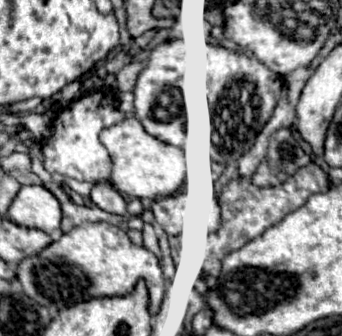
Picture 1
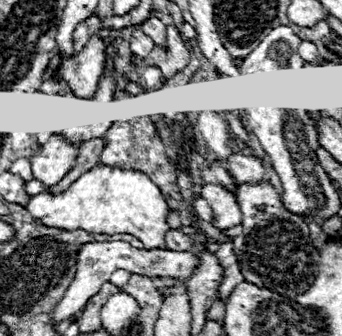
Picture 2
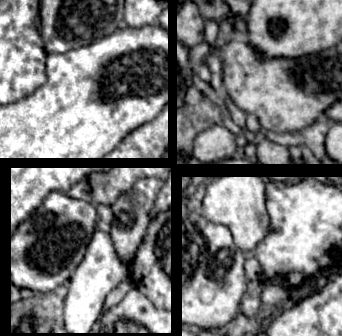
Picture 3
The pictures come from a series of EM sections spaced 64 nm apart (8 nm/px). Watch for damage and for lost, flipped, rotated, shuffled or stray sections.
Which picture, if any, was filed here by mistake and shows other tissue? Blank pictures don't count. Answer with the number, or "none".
2

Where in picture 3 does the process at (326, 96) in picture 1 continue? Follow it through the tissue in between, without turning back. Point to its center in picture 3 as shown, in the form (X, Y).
(101, 272)

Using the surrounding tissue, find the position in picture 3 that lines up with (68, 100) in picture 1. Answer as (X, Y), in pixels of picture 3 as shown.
(322, 269)

